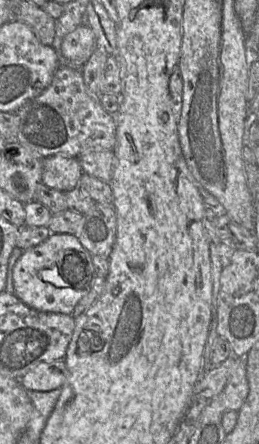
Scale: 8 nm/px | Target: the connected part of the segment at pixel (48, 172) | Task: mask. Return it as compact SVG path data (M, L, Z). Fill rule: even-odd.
M52 155L42 159L42 183L50 188L67 192L79 185L82 169L78 158Z

